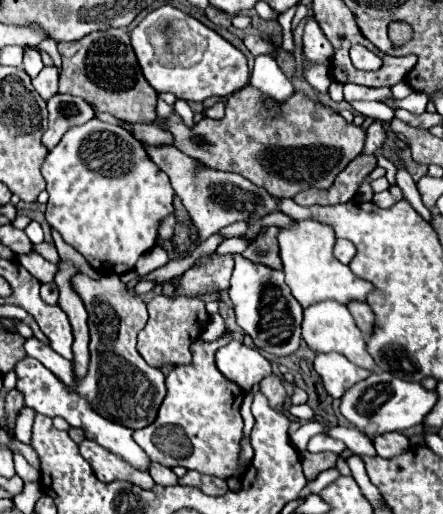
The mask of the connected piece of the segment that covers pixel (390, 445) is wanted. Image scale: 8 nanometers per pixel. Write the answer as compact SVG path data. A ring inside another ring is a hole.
M386 432L374 438L373 446L381 458L392 458L392 456L402 454L404 448L410 446L410 440L400 432Z

